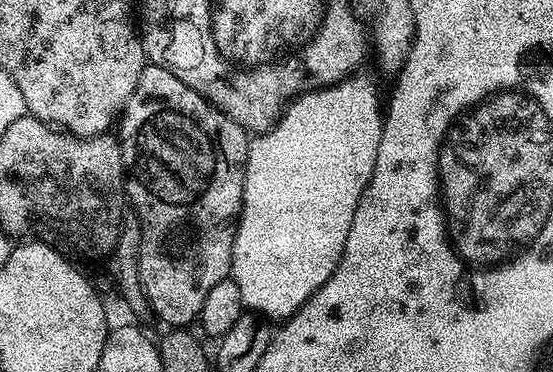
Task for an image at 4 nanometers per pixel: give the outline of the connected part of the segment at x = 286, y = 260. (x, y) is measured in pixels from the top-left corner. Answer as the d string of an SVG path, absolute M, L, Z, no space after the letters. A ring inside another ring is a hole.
M347 77L341 79L339 83L333 83L330 87L321 87L319 91L306 91L302 95L297 95L284 108L280 118L276 121L276 126L257 134L251 140L248 149L248 164L244 170L244 206L240 208L238 222L232 236L230 278L240 290L245 308L257 316L283 321L293 315L332 276L334 269L340 263L340 258L344 255L346 237L350 233L350 221L354 221L354 209L358 209L358 201L364 190L368 188L368 182L374 173L374 165L378 157L378 141L382 137L382 129L384 128L382 95L380 99L375 85L370 80L354 78Z

